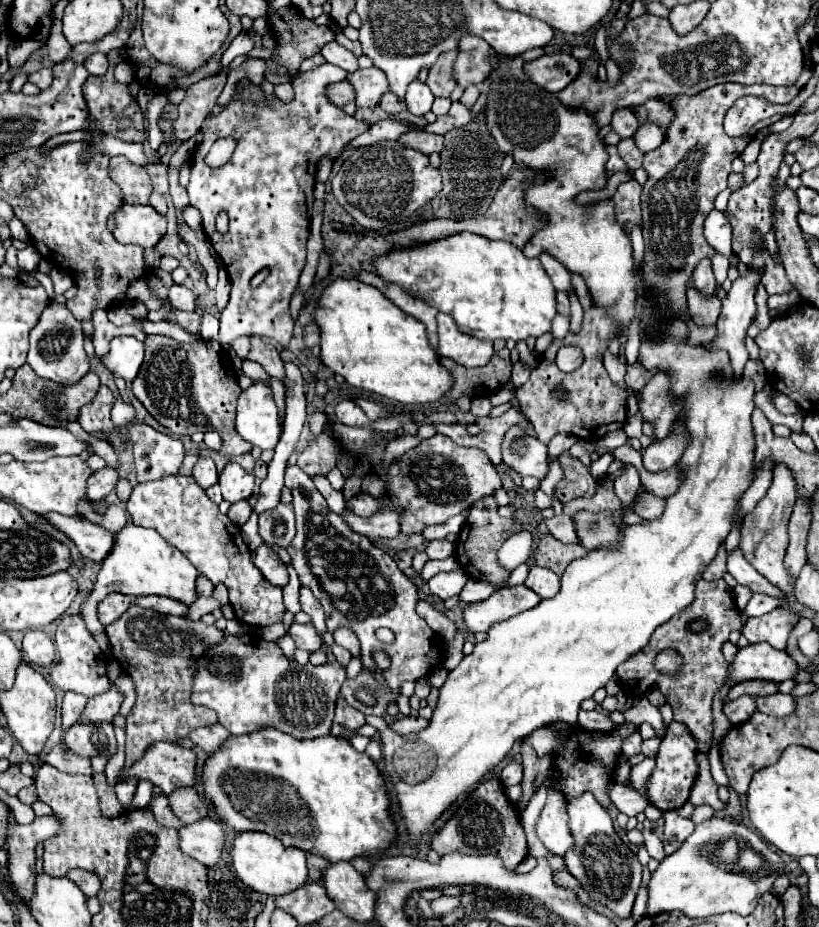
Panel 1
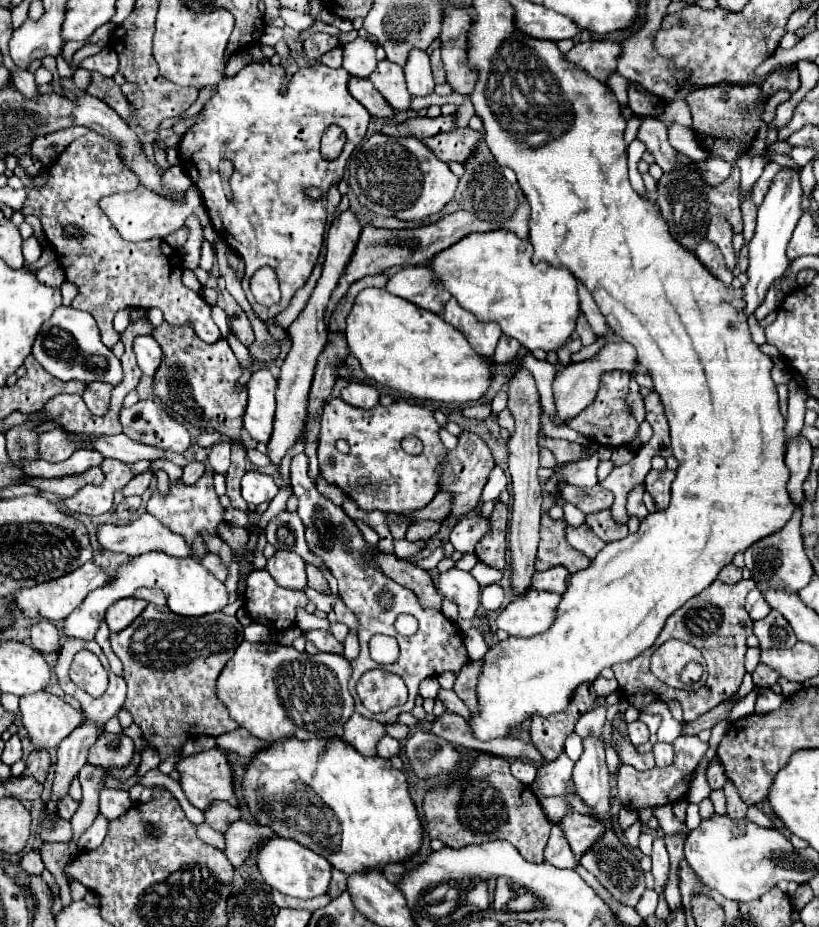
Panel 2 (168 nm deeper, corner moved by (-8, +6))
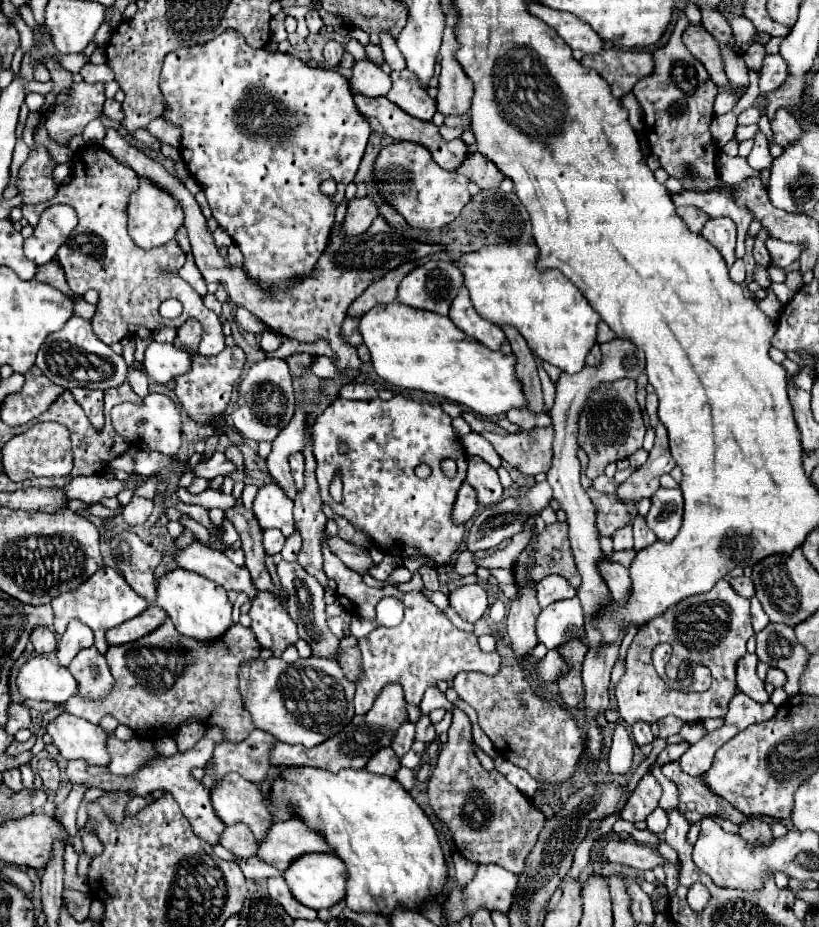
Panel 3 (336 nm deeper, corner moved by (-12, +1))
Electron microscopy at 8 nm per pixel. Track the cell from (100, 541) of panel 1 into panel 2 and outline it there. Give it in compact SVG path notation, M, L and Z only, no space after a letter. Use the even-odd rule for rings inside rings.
M150 513L140 515L130 525L100 525L98 541L108 551L128 553L132 557L150 551L160 551L170 557L194 557L184 537L166 529Z

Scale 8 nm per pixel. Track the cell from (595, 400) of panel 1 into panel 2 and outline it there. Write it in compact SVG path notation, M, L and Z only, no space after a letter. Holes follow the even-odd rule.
M610 371L600 381L600 391L596 395L596 401L586 407L578 417L568 421L568 427L582 433L590 441L604 445L604 447L622 447L632 443L632 439L638 435L638 423L634 417L630 417L630 411L626 409L626 393L628 393L630 373L624 371Z

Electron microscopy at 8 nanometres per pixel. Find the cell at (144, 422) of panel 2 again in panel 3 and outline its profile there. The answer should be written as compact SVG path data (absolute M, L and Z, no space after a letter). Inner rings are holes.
M148 394L142 404L124 402L112 408L114 430L124 436L130 444L150 448L162 454L176 454L182 444L182 418L176 404L164 394Z

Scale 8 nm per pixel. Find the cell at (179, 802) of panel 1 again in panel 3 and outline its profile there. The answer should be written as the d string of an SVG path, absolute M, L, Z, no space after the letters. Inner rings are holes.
M238 822L234 826L226 826L226 830L222 832L222 838L220 838L220 844L240 858L250 858L256 852L256 838L250 832L250 828L242 822Z

